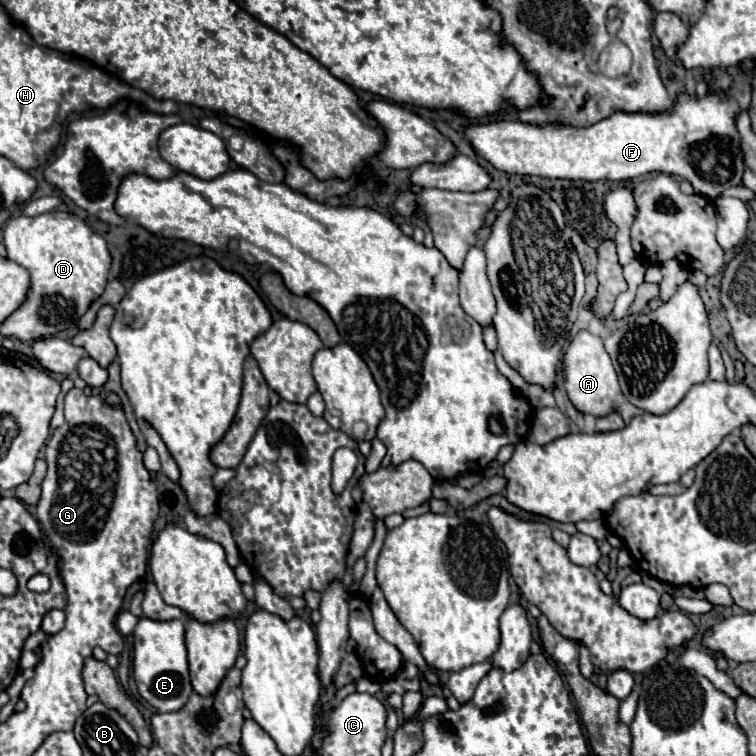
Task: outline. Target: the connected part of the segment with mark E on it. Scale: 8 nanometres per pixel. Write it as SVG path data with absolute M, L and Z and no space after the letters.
M139 617L133 639L133 677L139 695L159 711L179 711L193 691L185 651L185 621L153 621Z

